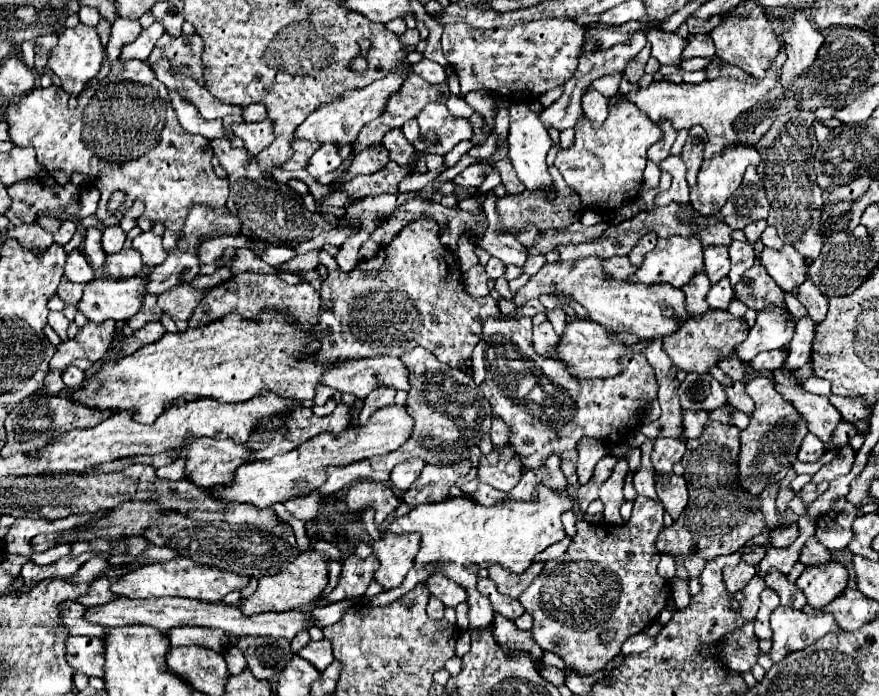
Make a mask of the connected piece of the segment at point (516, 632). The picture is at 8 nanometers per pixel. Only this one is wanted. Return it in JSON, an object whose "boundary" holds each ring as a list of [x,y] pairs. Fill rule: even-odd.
{"boundary":[[[495,614],[493,636],[505,650],[517,650],[517,652],[525,650],[525,652],[531,652],[535,664],[539,664],[539,658],[541,658],[539,644],[533,640],[529,630],[519,630],[513,620],[507,620],[501,614]]]}

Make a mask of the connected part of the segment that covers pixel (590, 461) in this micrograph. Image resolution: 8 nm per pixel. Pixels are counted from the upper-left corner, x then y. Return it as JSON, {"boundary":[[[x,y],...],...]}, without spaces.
{"boundary":[[[583,440],[583,444],[579,444],[579,464],[577,464],[577,474],[579,474],[579,484],[587,484],[593,476],[593,468],[595,464],[607,456],[607,448],[605,444],[599,444],[599,440]]]}

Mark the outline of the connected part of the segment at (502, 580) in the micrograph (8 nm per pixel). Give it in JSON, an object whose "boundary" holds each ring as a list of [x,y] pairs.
{"boundary":[[[533,562],[523,574],[513,574],[509,570],[503,570],[499,566],[489,568],[489,578],[497,584],[497,590],[501,594],[507,594],[511,598],[519,598],[521,592],[539,576],[543,570],[543,562]]]}

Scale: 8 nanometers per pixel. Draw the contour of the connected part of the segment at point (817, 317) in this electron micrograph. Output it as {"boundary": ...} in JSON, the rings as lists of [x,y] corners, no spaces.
{"boundary":[[[807,278],[799,287],[797,298],[807,309],[814,325],[825,319],[828,310],[828,300],[810,278]]]}

